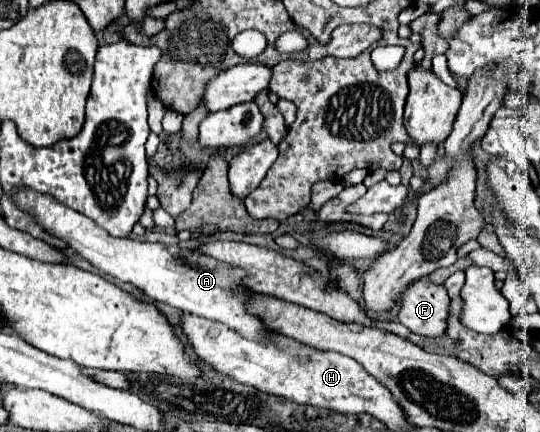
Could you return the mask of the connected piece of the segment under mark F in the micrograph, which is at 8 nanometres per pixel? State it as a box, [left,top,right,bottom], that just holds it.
[398,279,450,339]

